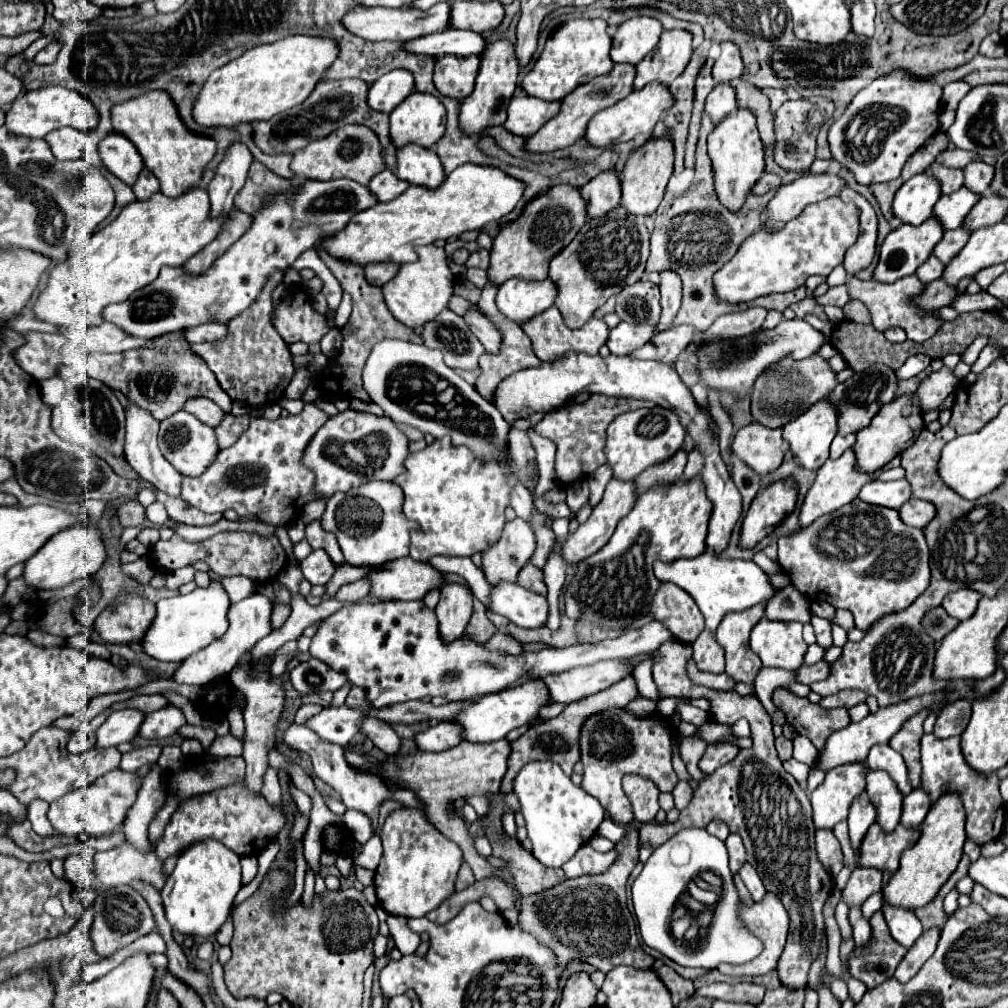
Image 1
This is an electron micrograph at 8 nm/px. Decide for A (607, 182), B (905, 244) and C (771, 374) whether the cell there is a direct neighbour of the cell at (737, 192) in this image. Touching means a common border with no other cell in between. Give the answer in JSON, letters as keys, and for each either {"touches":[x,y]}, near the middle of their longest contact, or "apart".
{"A":"apart","B":"apart","C":"apart"}

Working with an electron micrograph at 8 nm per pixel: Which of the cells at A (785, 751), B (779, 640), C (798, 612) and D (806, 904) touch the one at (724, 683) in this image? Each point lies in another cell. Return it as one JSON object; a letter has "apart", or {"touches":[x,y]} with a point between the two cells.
{"A":"apart","B":"apart","C":"apart","D":{"touches":[703,684]}}

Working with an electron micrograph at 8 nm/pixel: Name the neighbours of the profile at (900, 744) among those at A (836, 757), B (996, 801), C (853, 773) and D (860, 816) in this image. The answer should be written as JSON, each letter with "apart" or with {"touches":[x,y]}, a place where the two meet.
{"A":{"touches":[911,716]},"B":{"touches":[920,759]},"C":"apart","D":"apart"}

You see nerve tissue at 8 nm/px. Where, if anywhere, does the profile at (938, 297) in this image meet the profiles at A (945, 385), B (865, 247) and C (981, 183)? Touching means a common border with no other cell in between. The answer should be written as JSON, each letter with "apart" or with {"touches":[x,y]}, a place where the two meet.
{"A":"apart","B":"apart","C":"apart"}

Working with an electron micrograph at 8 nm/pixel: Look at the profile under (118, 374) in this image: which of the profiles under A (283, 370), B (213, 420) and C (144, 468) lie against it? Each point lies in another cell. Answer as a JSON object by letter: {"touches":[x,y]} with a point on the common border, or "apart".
{"A":{"touches":[212,372]},"B":{"touches":[204,397]},"C":{"touches":[145,411]}}

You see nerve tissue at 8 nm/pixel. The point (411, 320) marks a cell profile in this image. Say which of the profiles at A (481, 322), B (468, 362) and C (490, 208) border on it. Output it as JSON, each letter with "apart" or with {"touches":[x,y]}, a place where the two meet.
{"A":"apart","B":{"touches":[433,319]},"C":{"touches":[416,253]}}

